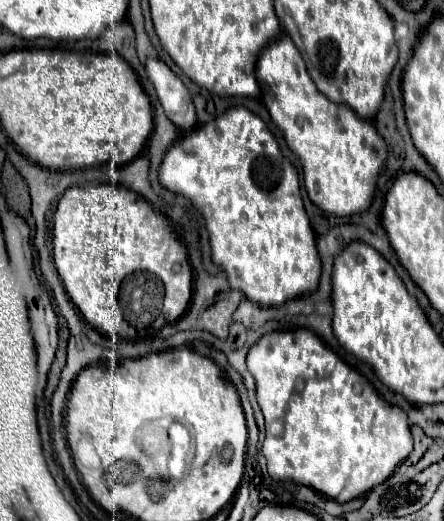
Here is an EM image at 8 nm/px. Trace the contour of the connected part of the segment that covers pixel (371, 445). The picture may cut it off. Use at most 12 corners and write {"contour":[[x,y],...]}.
{"contour":[[312,330],[248,350],[274,480],[336,502],[412,452]]}

